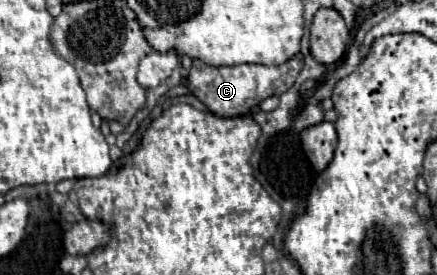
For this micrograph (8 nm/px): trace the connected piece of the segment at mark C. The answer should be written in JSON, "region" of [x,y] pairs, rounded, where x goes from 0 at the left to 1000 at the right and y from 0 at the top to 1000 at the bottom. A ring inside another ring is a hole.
{"region":[[[680,193],[648,236],[611,244],[611,236],[529,236],[529,244],[487,244],[455,215],[442,215],[442,244],[428,280],[432,331],[469,375],[469,389],[501,425],[542,425],[551,411],[570,411],[597,367],[620,345],[643,345],[661,331],[689,258],[693,207]]]}

